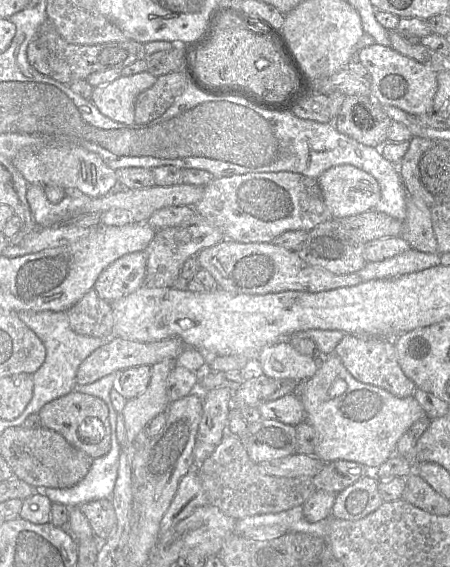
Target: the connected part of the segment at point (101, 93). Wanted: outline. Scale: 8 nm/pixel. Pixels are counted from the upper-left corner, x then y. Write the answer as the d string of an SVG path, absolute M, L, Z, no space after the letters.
M149 72L121 76L116 80L93 88L90 101L106 117L126 125L135 124L135 101L138 95L150 88L156 77Z

